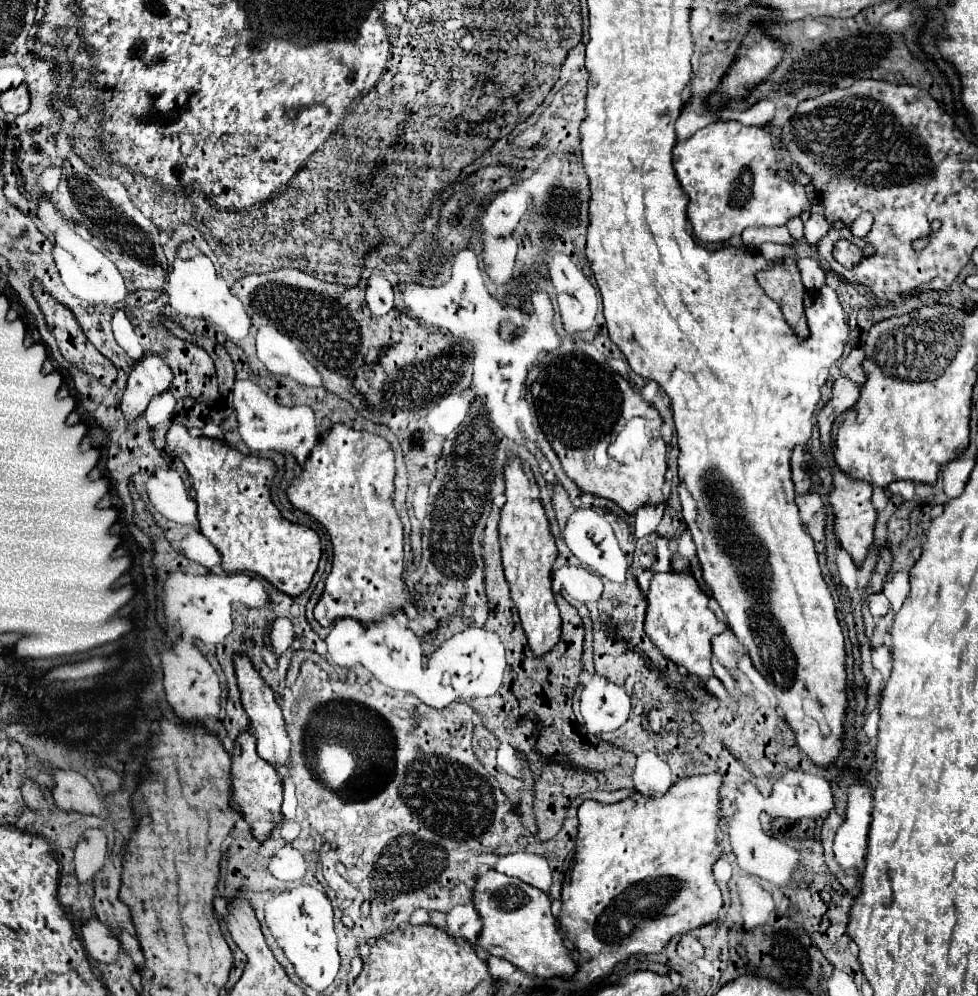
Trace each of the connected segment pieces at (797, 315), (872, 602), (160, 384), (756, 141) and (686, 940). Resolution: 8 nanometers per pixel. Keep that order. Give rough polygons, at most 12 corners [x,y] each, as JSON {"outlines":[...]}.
{"outlines":[[[795,260],[757,274],[797,338],[809,334],[803,314],[805,286]],[[883,594],[869,598],[869,610],[875,618],[889,612],[889,600]],[[145,354],[129,372],[125,418],[141,416],[151,396],[167,390],[171,368]],[[717,120],[673,148],[701,242],[801,216],[763,126]],[[685,934],[677,954],[687,962],[703,956],[697,938]]]}

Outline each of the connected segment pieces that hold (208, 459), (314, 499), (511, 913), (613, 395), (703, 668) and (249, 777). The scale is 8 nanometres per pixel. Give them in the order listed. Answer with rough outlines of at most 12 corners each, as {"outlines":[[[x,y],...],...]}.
{"outlines":[[[173,424],[223,570],[305,592],[315,530],[271,500],[277,466]],[[333,426],[287,488],[331,536],[315,620],[417,606],[393,450]],[[489,870],[477,944],[543,980],[575,976],[551,898]],[[585,354],[531,386],[565,474],[665,506],[659,412]],[[687,572],[653,574],[645,632],[703,684],[727,624]],[[237,736],[231,804],[265,842],[283,818],[283,782]]]}

